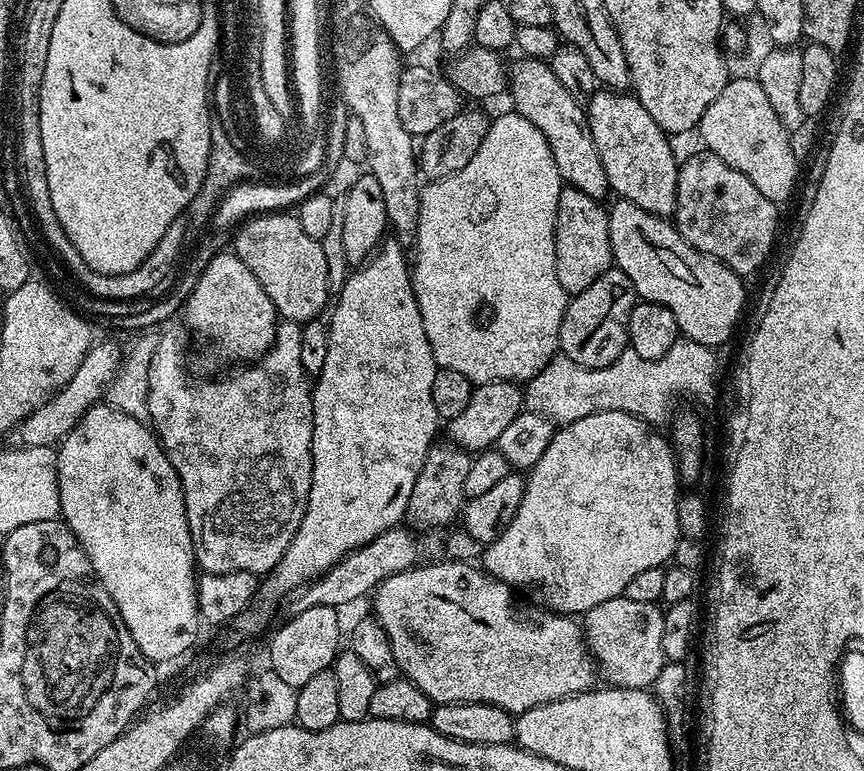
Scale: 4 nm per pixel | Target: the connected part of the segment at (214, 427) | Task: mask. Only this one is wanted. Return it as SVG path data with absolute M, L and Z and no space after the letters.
M283 321L277 327L276 341L259 360L233 367L236 369L221 380L204 380L201 384L188 377L184 365L189 333L183 327L167 328L163 329L160 340L155 341L156 349L150 358L146 416L180 479L199 571L267 574L286 554L302 522L312 481L314 384L308 372L302 370L301 325Z

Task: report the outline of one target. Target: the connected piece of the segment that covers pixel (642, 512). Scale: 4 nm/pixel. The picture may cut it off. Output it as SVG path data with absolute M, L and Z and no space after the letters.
M622 410L595 412L586 418L578 418L578 422L570 422L559 430L553 431L550 446L546 446L546 450L538 458L536 465L527 473L522 502L514 518L504 527L498 539L483 549L482 567L484 571L521 593L522 591L529 592L533 596L531 599L537 605L547 608L549 612L583 614L602 602L610 602L610 598L623 596L626 585L634 579L634 574L640 573L641 570L667 565L671 561L674 546L682 538L678 530L678 510L676 509L678 473L671 443L665 437L663 440L656 432L659 431L653 425L645 420L639 420L634 414L626 414Z

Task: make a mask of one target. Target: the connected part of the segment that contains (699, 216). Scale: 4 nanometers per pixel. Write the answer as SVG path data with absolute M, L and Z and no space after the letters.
M699 150L679 165L674 223L691 248L714 256L733 272L752 272L768 256L776 240L777 205L762 198L746 174L726 166L713 152Z

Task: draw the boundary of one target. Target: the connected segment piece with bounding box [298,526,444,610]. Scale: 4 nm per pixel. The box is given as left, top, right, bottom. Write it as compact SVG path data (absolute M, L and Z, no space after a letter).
M397 526L378 534L378 538L371 540L366 547L351 552L349 556L339 560L329 572L307 585L299 593L299 607L330 606L340 610L343 609L343 604L352 604L359 596L366 595L367 597L383 580L390 578L396 572L404 572L408 568L417 567L423 558L430 562L439 561L442 556L440 551L443 550L444 544L436 536L439 535L420 535L404 526Z

